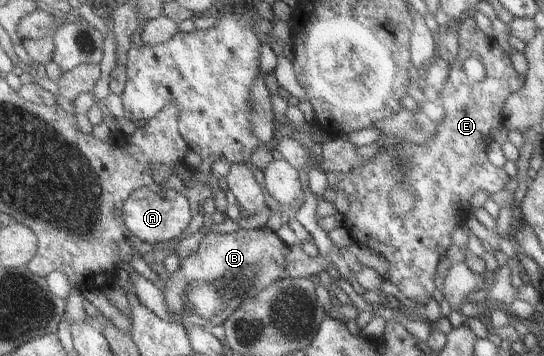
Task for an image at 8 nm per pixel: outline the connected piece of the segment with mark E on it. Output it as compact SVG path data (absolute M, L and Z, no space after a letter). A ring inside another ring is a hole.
M473 17L461 20L457 33L458 54L456 54L456 59L449 64L446 82L438 87L437 103L442 105L446 114L437 122L436 134L430 140L426 140L426 144L412 144L395 135L389 135L380 140L386 141L388 146L376 152L372 158L368 158L362 166L356 166L350 172L325 171L330 189L342 190L350 201L346 216L339 216L341 227L350 232L350 236L356 243L370 248L388 260L388 272L384 274L384 277L397 286L400 294L417 302L421 309L433 297L436 267L440 258L444 257L446 250L452 244L452 231L456 226L463 225L470 215L469 199L480 190L488 196L500 192L506 189L512 180L502 167L496 167L488 160L487 148L492 142L490 132L503 125L502 106L505 100L513 92L520 90L525 81L524 76L518 74L512 67L509 55L502 49L499 42L494 37L486 35L476 25ZM470 57L477 58L486 69L483 81L474 81L465 77L464 60ZM398 182L406 184L406 188L414 194L414 208L408 212L408 216L392 214L390 192L396 188Z

